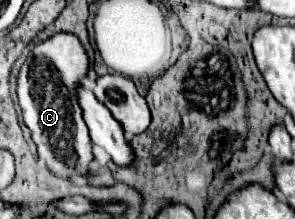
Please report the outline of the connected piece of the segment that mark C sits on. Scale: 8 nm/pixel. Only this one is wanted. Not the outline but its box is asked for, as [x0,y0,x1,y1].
[16,32,94,178]

